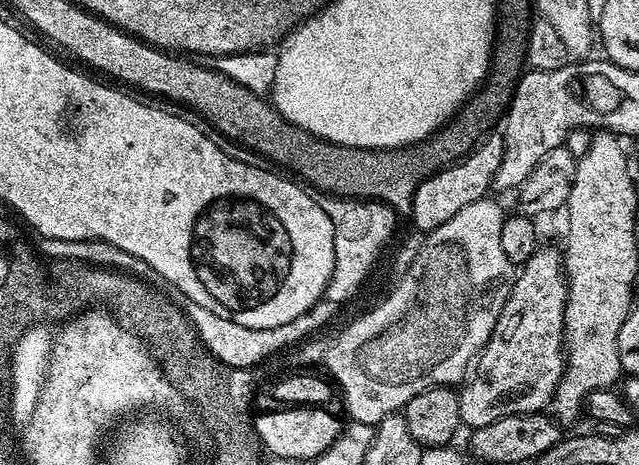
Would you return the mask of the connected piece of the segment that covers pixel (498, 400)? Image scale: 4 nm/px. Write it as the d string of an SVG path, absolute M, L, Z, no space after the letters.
M539 247L537 252L532 254L532 258L528 258L526 264L521 265L520 271L515 275L514 285L510 291L508 302L504 306L504 310L500 314L500 318L496 322L496 326L492 330L492 334L488 338L488 342L483 346L482 351L472 368L472 375L461 385L460 391L457 393L459 400L459 418L461 423L467 429L473 430L480 426L488 426L492 422L496 422L505 416L529 416L531 412L541 412L553 401L554 391L560 382L562 372L566 368L566 353L564 351L564 310L566 309L566 274L564 271L564 256L561 251L558 252L554 248Z

